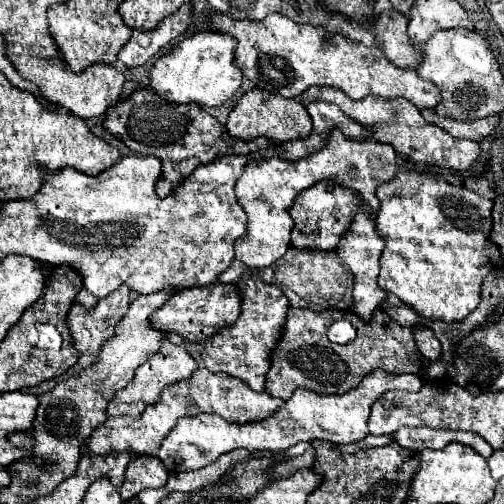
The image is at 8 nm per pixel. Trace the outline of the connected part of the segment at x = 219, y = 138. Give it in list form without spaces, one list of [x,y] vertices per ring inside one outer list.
[[[138,88],[128,98],[118,100],[112,108],[108,108],[102,126],[122,140],[134,154],[142,156],[156,156],[162,162],[162,176],[156,184],[158,196],[172,194],[198,166],[204,166],[222,154],[236,154],[236,156],[250,156],[258,150],[276,148],[276,144],[268,138],[256,140],[236,140],[228,136],[228,130],[206,110],[196,104],[176,104],[160,98],[152,88]]]

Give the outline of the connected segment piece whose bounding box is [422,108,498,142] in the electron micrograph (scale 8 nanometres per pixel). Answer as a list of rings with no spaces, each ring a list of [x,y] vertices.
[[[428,108],[422,110],[422,114],[428,122],[442,126],[450,136],[468,138],[468,140],[476,140],[476,142],[482,140],[484,136],[488,136],[498,124],[498,116],[488,116],[488,118],[480,118],[480,120],[470,120],[470,122],[458,122],[452,118],[440,118]]]

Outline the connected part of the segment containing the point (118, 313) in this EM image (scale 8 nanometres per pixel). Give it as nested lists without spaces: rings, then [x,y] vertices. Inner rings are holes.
[[[124,286],[106,298],[100,298],[100,304],[92,310],[74,304],[68,312],[68,332],[74,350],[80,354],[96,354],[100,344],[114,334],[114,328],[128,312],[128,306],[130,290]]]

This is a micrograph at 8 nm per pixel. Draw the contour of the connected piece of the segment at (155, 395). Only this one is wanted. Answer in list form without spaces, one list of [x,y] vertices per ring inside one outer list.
[[[164,340],[162,348],[156,354],[152,354],[148,362],[136,368],[134,380],[130,380],[128,388],[116,392],[114,400],[108,404],[108,416],[140,416],[146,404],[156,404],[156,400],[160,400],[160,394],[168,384],[188,380],[196,368],[198,368],[196,360],[184,348],[174,346],[172,342]]]

